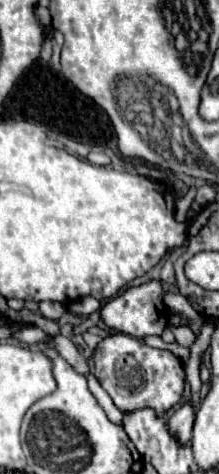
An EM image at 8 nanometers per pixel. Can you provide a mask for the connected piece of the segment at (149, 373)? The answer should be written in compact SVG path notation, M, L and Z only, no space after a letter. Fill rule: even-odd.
M111 334L95 348L95 376L119 410L151 406L159 414L167 412L181 400L185 370L183 364L167 350L157 350L127 334Z

